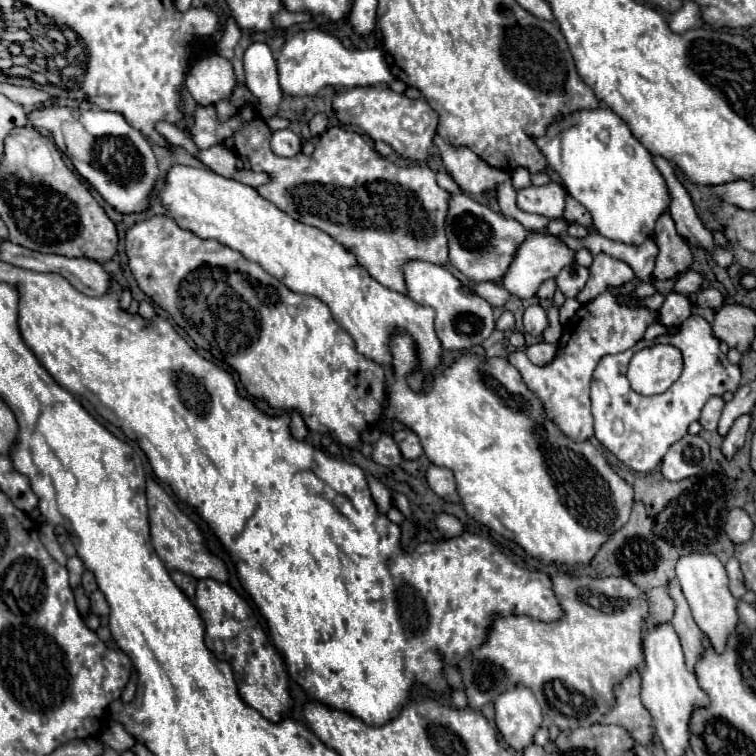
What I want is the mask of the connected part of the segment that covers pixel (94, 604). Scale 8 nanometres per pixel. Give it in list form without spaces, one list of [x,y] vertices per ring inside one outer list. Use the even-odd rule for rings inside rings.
[[[99,591],[91,593],[89,601],[91,601],[91,613],[95,613],[95,615],[99,615],[99,617],[109,615],[109,605],[107,605],[107,601],[105,601],[103,593],[99,593]]]

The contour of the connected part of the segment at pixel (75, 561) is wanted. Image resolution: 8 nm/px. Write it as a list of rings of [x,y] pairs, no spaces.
[[[77,555],[68,558],[66,568],[69,573],[69,583],[70,586],[74,589],[80,584],[80,580],[83,572],[85,571],[83,562]]]

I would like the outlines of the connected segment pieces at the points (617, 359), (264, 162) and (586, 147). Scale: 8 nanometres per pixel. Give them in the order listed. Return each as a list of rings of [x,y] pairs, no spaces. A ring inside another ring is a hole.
[[[691,315],[677,335],[659,335],[653,341],[637,341],[631,349],[607,355],[599,361],[591,379],[591,403],[595,419],[595,437],[603,443],[621,463],[633,471],[649,473],[659,465],[667,449],[687,435],[689,423],[699,419],[699,413],[711,395],[723,395],[725,391],[737,391],[741,371],[737,365],[731,365],[727,355],[719,349],[719,339],[713,337],[711,325],[699,317]],[[667,343],[681,351],[683,355],[683,373],[681,377],[661,395],[643,397],[635,393],[627,381],[627,365],[631,357],[651,345]]]
[[[197,105],[195,119],[191,127],[191,139],[199,149],[207,149],[213,145],[223,145],[231,149],[239,157],[247,157],[253,171],[263,171],[271,177],[267,185],[261,185],[257,191],[263,199],[275,203],[281,211],[291,215],[295,221],[305,225],[313,225],[327,235],[331,235],[337,243],[341,243],[347,251],[351,251],[357,263],[381,285],[407,293],[401,265],[411,259],[421,259],[429,263],[443,265],[447,257],[447,237],[445,237],[445,215],[447,215],[447,197],[449,193],[435,183],[435,173],[427,165],[395,165],[389,159],[383,159],[359,133],[345,131],[343,127],[327,129],[315,145],[311,155],[295,155],[295,157],[277,157],[271,147],[271,129],[265,119],[257,113],[255,107],[245,105],[233,117],[221,121],[215,105]]]
[[[595,107],[595,109],[579,109],[567,115],[559,115],[547,127],[545,135],[533,141],[539,147],[539,151],[545,155],[549,167],[559,173],[569,195],[591,213],[593,225],[603,237],[629,245],[641,245],[647,239],[647,235],[653,233],[655,221],[663,211],[667,211],[669,205],[667,185],[661,173],[653,165],[651,153],[633,137],[627,123],[617,113],[613,113],[607,107]]]

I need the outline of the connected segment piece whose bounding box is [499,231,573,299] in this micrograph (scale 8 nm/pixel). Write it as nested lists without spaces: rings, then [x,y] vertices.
[[[529,231],[529,235],[525,237],[525,241],[517,247],[517,253],[507,269],[507,273],[501,279],[501,287],[505,287],[511,295],[519,297],[519,299],[529,299],[537,293],[539,285],[545,279],[555,279],[557,273],[565,267],[573,263],[573,251],[557,237],[551,235],[543,235],[537,231]]]

